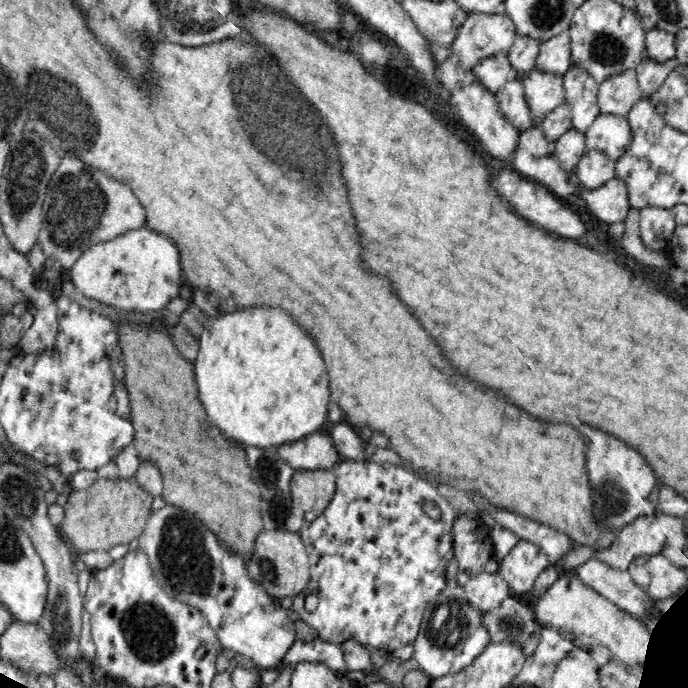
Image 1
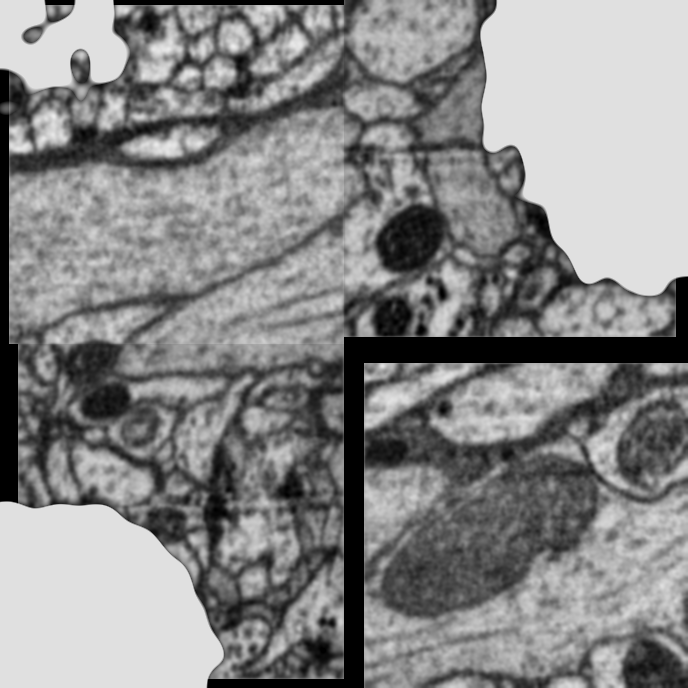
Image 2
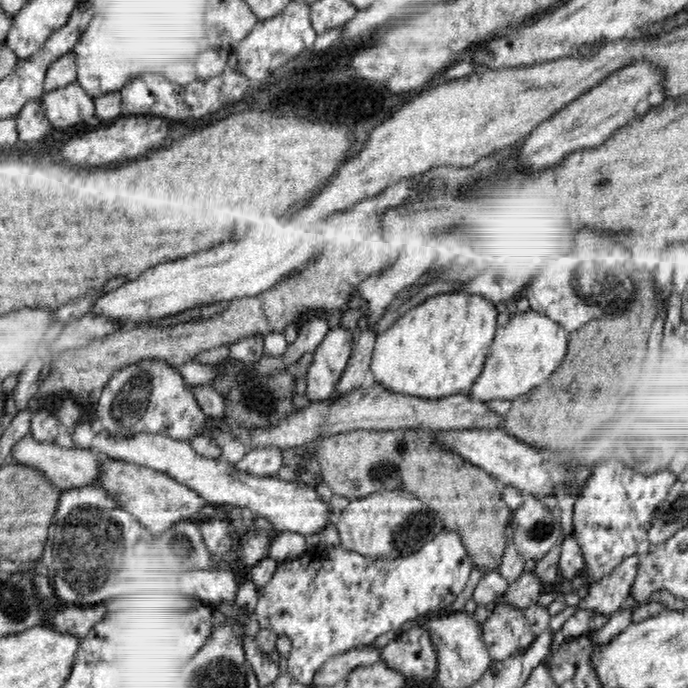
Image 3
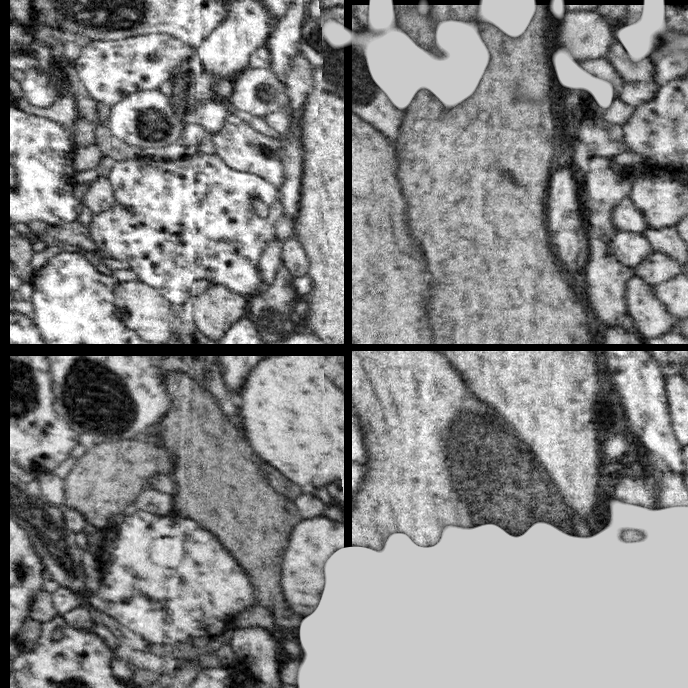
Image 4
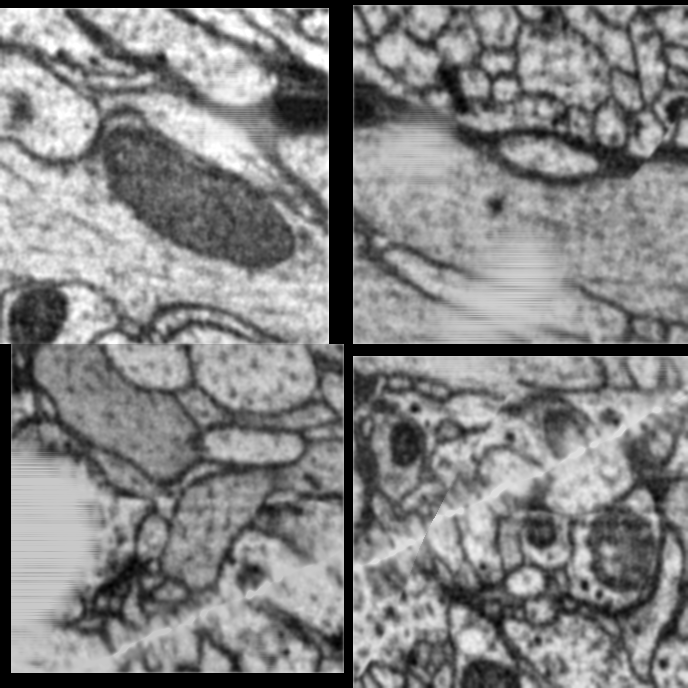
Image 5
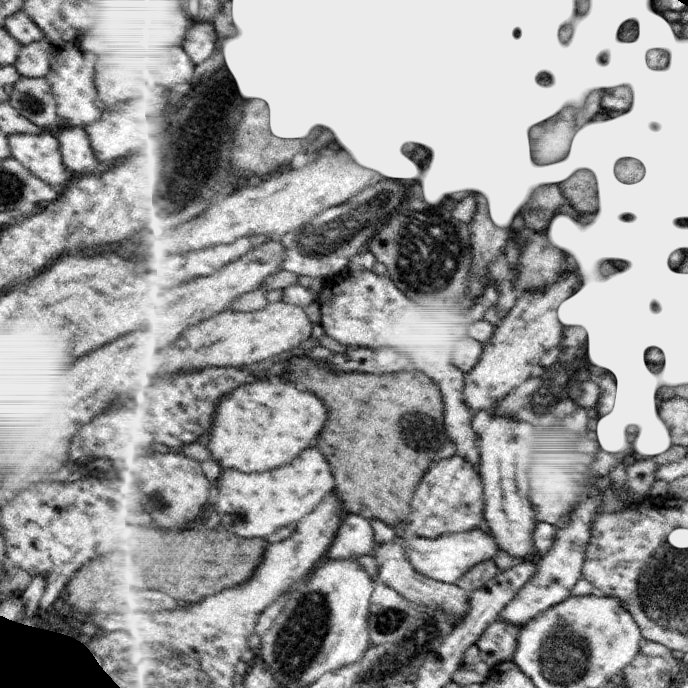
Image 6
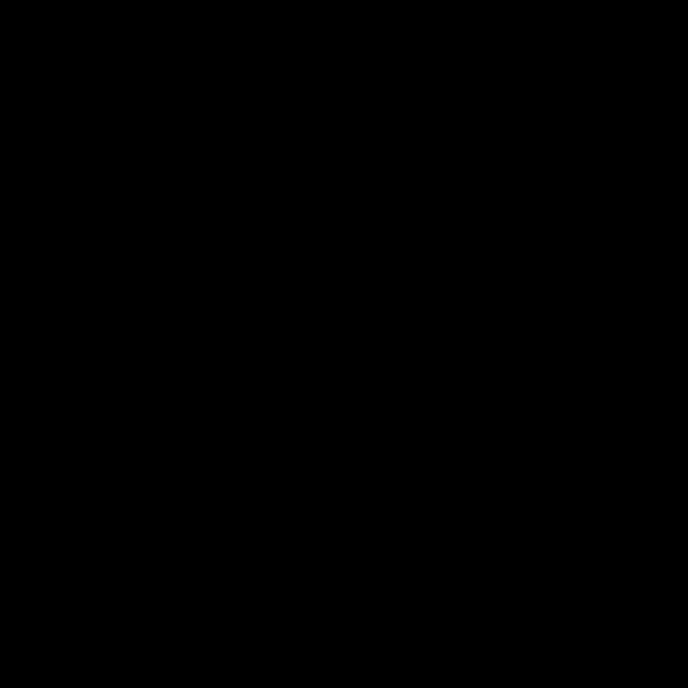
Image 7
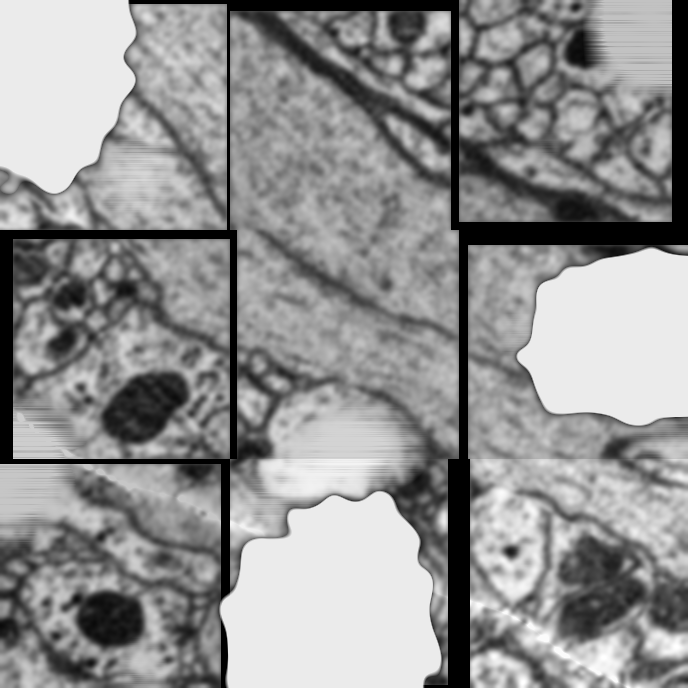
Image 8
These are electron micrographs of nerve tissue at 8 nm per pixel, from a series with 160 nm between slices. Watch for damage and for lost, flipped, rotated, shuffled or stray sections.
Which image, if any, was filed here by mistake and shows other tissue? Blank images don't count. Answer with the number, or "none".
none

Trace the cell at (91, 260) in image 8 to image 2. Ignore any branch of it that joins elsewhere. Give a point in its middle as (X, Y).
(140, 430)

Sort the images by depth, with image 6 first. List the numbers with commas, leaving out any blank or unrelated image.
6, 3, 5, 2, 4, 1, 8

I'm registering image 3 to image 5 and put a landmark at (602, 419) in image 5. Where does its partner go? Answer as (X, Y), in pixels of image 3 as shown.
(85, 409)

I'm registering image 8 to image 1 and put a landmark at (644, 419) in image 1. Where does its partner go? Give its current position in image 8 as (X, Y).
(182, 93)

